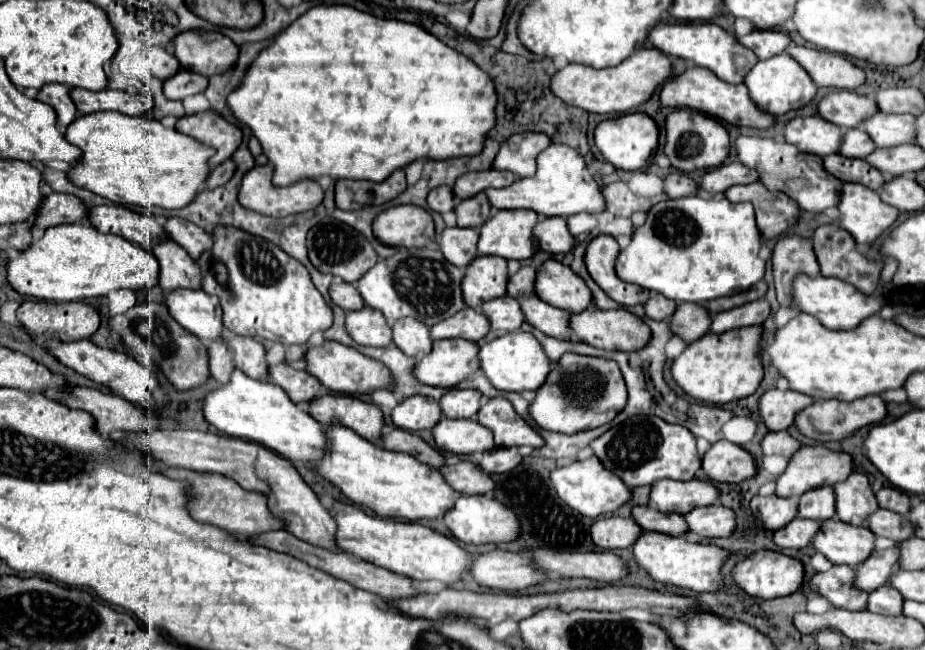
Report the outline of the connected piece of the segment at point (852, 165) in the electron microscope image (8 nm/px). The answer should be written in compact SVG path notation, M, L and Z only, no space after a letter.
M832 154L824 158L824 168L842 182L858 182L870 190L878 190L884 186L884 176L870 166L866 160L846 158L842 154Z

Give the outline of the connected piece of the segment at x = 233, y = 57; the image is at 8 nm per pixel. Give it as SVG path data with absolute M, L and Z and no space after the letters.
M192 30L174 40L174 56L182 68L206 78L232 70L238 62L238 52L240 48L220 32Z

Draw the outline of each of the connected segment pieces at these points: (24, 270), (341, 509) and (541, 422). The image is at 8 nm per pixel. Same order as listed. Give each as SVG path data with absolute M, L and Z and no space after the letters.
M64 224L48 228L28 250L10 260L8 282L24 296L50 302L76 302L106 296L120 288L134 292L152 290L158 286L158 272L160 266L154 252L146 252L116 234L98 232L88 224Z
M334 502L330 512L338 522L338 546L348 554L372 562L390 572L404 574L412 580L438 580L444 586L450 586L462 580L472 566L472 556L462 546L458 546L458 542L422 524L370 516L362 508L342 502Z
M564 354L554 370L548 374L544 386L536 390L536 398L530 404L530 416L544 430L562 434L576 434L612 422L626 406L626 384L620 368L614 360L592 358L580 354Z

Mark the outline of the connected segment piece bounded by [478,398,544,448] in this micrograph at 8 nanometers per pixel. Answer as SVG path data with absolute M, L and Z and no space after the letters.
M506 398L488 400L478 412L478 422L494 432L496 446L528 444L540 448L544 444L544 438L516 414Z

